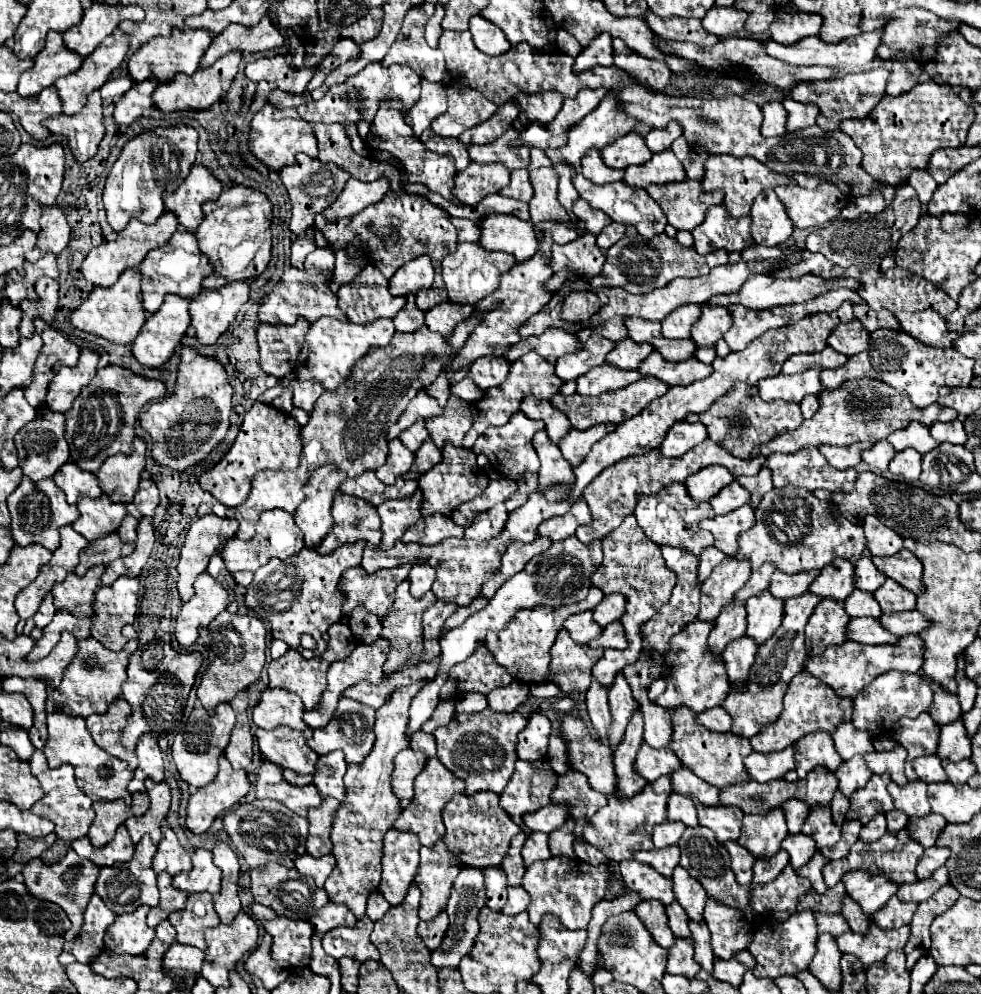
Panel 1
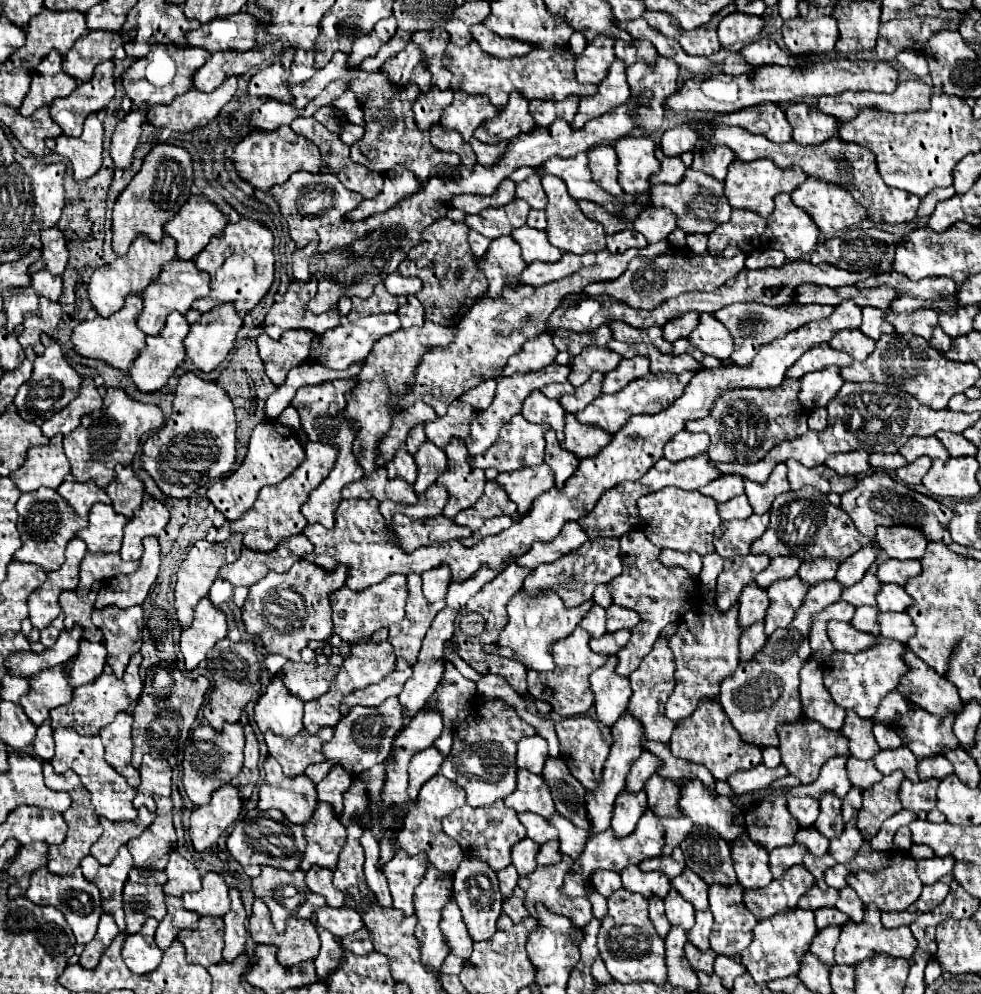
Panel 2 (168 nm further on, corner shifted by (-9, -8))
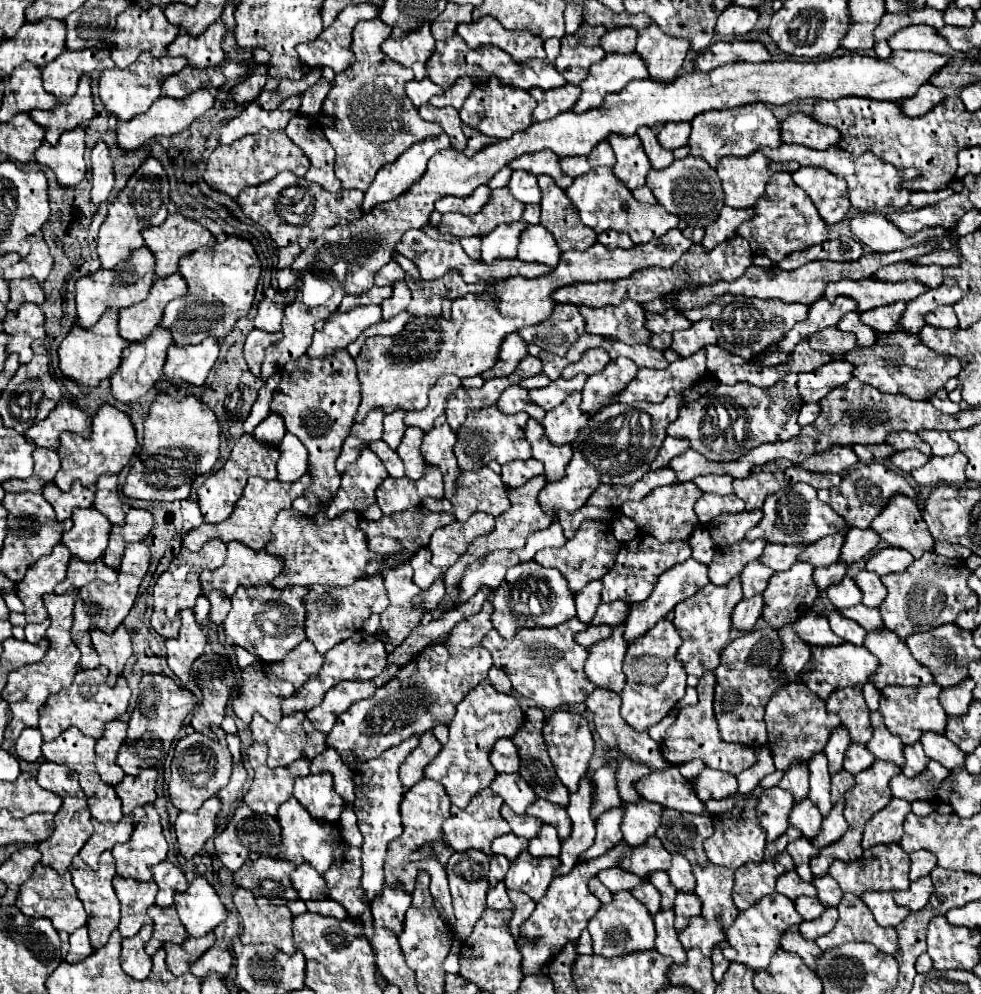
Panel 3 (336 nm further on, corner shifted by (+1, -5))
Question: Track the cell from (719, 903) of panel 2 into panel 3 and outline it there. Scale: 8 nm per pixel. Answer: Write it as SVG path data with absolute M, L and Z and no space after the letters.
M708 864L708 868L692 866L692 872L696 876L694 892L702 900L702 916L706 920L718 918L724 922L724 928L728 928L738 912L732 902L734 872L714 864Z

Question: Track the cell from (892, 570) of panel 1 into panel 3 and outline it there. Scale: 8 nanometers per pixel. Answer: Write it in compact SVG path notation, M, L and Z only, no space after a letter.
M890 546L890 548L882 548L874 556L870 556L866 562L866 570L884 576L884 574L892 574L892 572L904 572L912 562L914 562L914 558L908 552L904 552L902 548Z

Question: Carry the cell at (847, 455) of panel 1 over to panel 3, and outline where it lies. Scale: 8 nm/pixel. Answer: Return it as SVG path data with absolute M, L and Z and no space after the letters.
M832 446L822 454L810 456L802 468L810 472L846 472L858 462L858 456L854 454L852 446Z

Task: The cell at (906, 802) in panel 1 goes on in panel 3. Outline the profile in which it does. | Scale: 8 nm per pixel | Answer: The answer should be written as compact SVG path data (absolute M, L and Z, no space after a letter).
M928 762L924 772L920 776L908 778L902 772L890 780L890 790L894 798L902 798L908 802L914 800L936 800L936 792L940 788L940 782L948 778L948 768L936 762Z

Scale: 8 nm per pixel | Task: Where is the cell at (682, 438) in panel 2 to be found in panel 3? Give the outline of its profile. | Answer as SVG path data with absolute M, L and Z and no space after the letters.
M666 436L666 440L662 442L662 448L656 456L656 460L650 464L652 470L658 470L658 468L664 468L674 456L680 456L680 452L688 450L690 444L688 444L688 438L670 438Z

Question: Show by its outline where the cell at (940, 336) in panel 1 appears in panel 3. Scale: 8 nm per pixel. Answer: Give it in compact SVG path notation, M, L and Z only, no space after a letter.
M904 302L886 304L872 312L860 312L860 320L864 320L864 324L868 324L876 332L894 332L898 328L898 320L904 308L906 308Z

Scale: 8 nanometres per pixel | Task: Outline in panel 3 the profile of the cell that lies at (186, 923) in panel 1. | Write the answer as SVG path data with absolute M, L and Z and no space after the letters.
M204 934L200 938L188 936L182 946L170 946L166 948L166 968L174 976L182 976L190 970L190 964L194 964L204 950L208 950L214 942L214 934Z

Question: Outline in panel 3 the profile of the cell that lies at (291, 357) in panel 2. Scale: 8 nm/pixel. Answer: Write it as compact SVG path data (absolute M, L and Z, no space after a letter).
M254 328L246 338L244 358L246 358L250 372L256 378L260 378L260 364L262 364L262 358L264 358L264 350L266 350L266 332Z

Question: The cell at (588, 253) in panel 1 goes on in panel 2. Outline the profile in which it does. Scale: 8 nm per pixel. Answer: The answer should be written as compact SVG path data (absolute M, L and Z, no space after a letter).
M564 253L560 261L556 263L542 263L534 261L526 267L526 283L528 285L544 285L552 283L558 279L564 279L578 271L580 267L590 267L594 263L596 253L584 253L584 255L574 255L574 253Z

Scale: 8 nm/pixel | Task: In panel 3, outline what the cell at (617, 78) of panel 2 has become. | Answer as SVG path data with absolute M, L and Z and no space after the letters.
M616 52L608 54L600 62L592 64L588 78L580 84L582 94L574 106L574 112L586 112L598 108L606 94L620 92L624 84L644 78L650 78L648 68L640 60L640 56L636 56L636 52L628 56Z

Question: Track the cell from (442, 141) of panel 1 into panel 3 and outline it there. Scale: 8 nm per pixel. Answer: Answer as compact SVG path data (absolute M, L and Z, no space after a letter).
M422 104L418 110L424 120L438 122L444 128L444 132L452 140L454 150L462 152L466 148L466 136L462 132L462 122L460 122L456 108L432 108L432 104Z

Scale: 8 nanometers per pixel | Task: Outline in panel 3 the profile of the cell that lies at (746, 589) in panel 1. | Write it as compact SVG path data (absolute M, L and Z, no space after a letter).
M766 544L764 554L760 556L760 560L766 566L770 566L772 570L780 572L780 570L788 570L796 562L796 556L802 550L804 548L784 548L784 544Z

